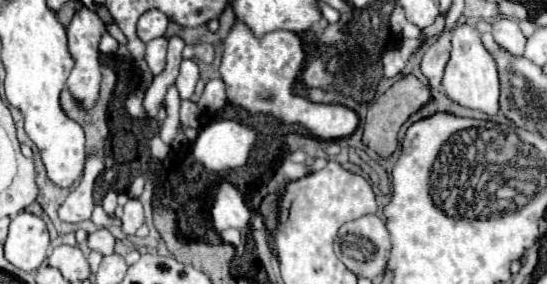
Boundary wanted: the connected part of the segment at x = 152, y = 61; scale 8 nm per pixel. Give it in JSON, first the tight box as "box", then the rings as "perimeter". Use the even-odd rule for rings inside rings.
{"box":[146,36,168,74],"perimeter":[[[164,36],[154,38],[146,44],[146,62],[148,62],[152,74],[162,72],[162,68],[166,66],[166,46],[168,46],[168,40]]]}

